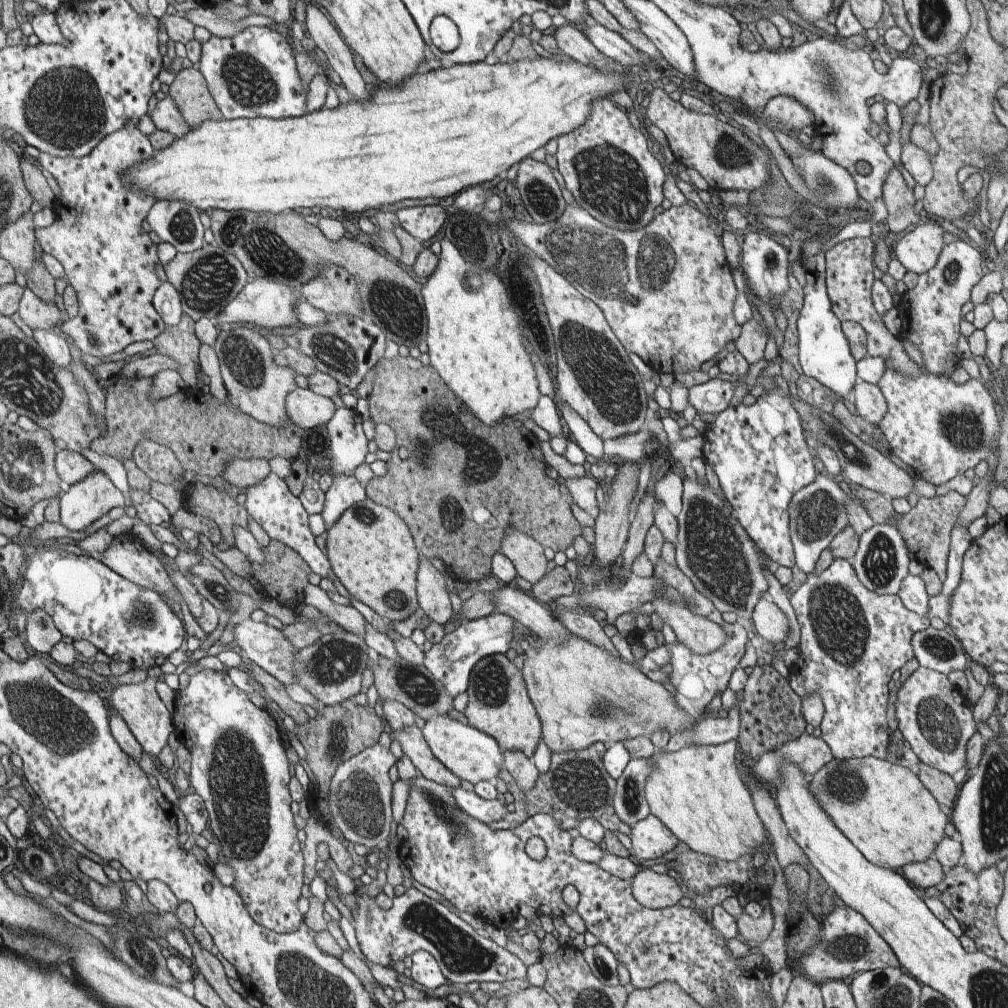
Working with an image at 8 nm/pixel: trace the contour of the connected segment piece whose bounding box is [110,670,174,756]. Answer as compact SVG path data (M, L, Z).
M150 670L149 673L147 679L138 684L114 686L110 701L112 701L114 710L119 712L126 721L143 750L151 754L150 756L158 756L160 750L166 746L174 726L172 726L172 715L156 691L155 684L159 672Z

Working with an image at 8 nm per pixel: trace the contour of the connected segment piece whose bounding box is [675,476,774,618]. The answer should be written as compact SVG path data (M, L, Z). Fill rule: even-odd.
M687 477L683 480L683 510L676 516L677 532L676 564L703 594L722 612L734 612L740 618L750 618L760 596L768 590L765 569L774 574L774 563L769 556L750 539L737 516L732 516L731 504L718 496L708 483ZM748 578L756 578L752 588Z

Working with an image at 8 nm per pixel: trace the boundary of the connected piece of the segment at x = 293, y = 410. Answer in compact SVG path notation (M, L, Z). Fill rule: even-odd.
M297 388L287 398L289 417L301 429L326 426L337 410L331 398L312 389Z

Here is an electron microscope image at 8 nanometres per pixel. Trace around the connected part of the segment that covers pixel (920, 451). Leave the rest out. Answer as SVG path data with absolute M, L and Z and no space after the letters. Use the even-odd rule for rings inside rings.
M886 367L877 385L888 405L887 414L878 425L889 442L889 450L934 486L950 482L954 476L974 469L979 462L987 460L992 449L998 449L1001 421L992 396L980 381L971 378L956 385L947 375L933 375L926 370L918 378L910 379Z

